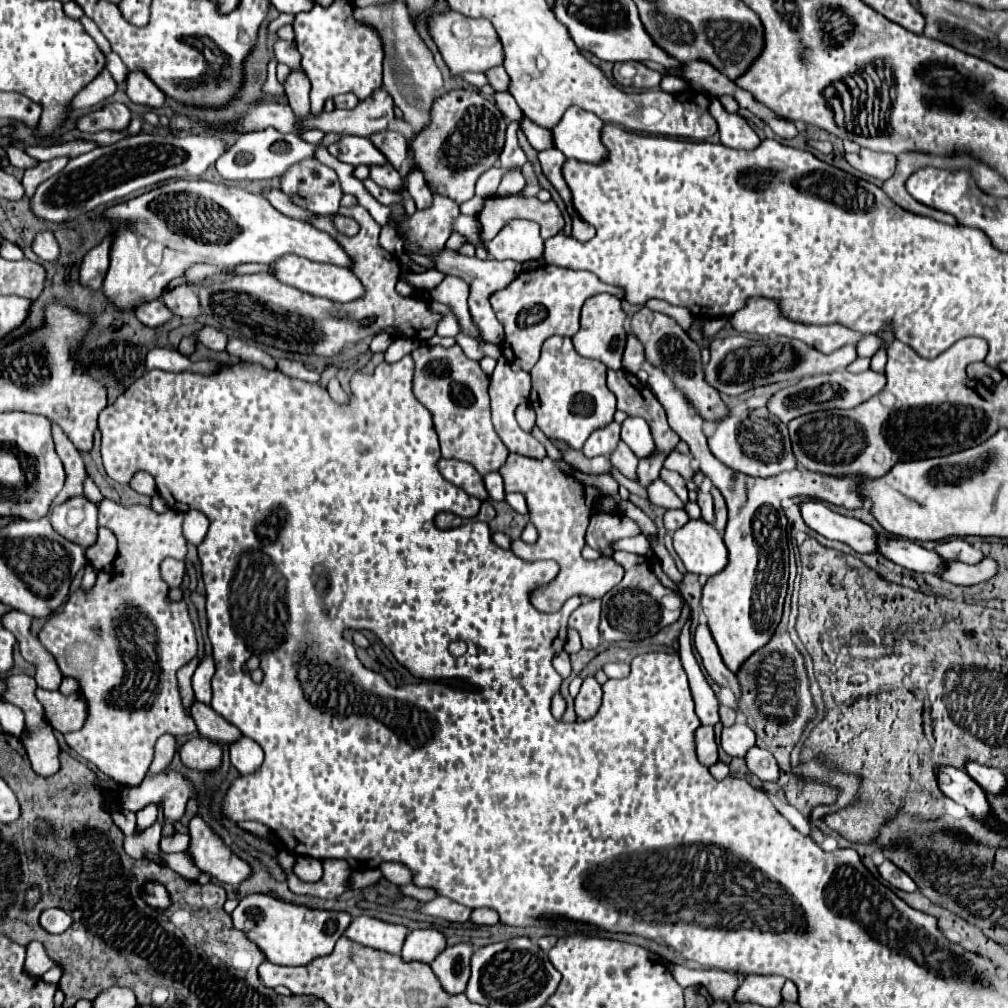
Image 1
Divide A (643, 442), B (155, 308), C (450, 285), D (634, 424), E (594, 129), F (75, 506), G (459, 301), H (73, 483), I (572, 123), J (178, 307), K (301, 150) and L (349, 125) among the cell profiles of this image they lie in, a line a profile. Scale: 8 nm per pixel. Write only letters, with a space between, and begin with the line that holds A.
A D
B
C G
E I
F
H
J
K
L

